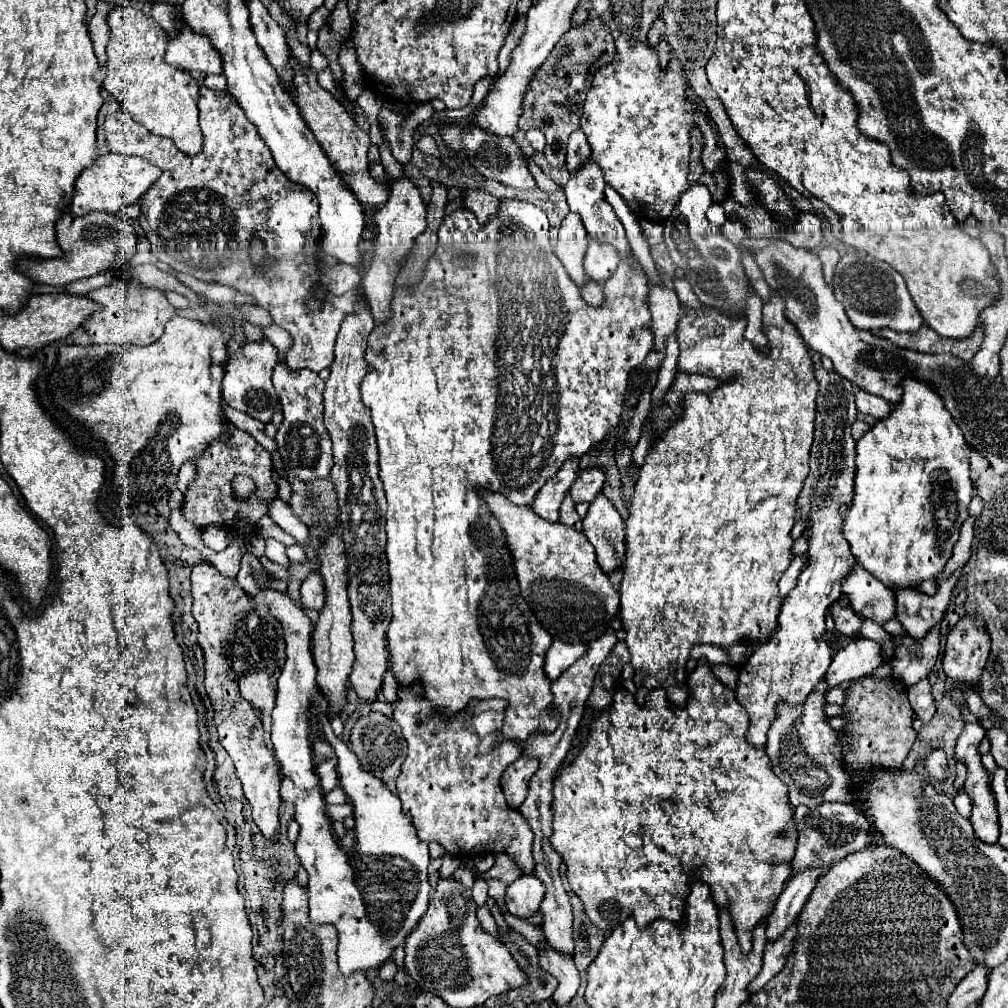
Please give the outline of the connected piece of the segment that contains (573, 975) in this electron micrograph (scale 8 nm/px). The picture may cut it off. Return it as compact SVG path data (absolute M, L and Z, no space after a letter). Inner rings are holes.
M544 942L544 948L538 952L538 962L542 970L552 974L560 982L552 996L554 1002L558 1006L568 1004L580 988L580 974L574 966L574 960L568 954L560 954L552 946L548 946L548 942Z

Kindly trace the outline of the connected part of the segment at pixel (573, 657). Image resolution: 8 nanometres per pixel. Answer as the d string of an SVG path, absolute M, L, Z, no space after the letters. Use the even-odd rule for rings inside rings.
M554 640L546 652L544 672L550 680L556 680L570 664L574 664L586 652L584 644L566 644L562 640Z

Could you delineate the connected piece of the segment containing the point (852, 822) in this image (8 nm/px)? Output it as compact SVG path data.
M820 804L816 808L798 806L794 810L792 820L798 830L796 852L790 862L790 868L794 874L808 868L820 868L820 870L830 868L832 864L840 862L848 854L872 844L870 822L862 814L858 814L852 804Z

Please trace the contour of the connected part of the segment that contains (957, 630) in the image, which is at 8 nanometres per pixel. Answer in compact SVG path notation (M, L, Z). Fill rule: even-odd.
M962 618L950 630L942 658L942 668L950 680L964 682L962 686L980 692L978 686L984 672L984 664L990 654L990 638L986 638L986 630L982 630L976 624L982 622Z

